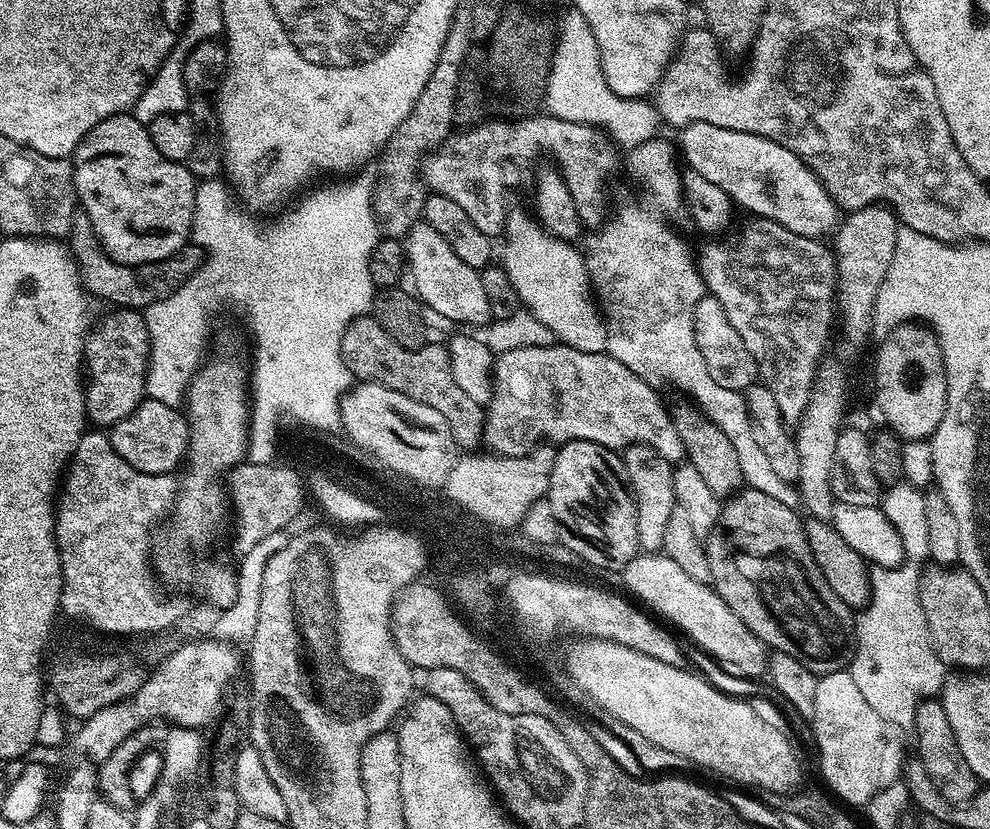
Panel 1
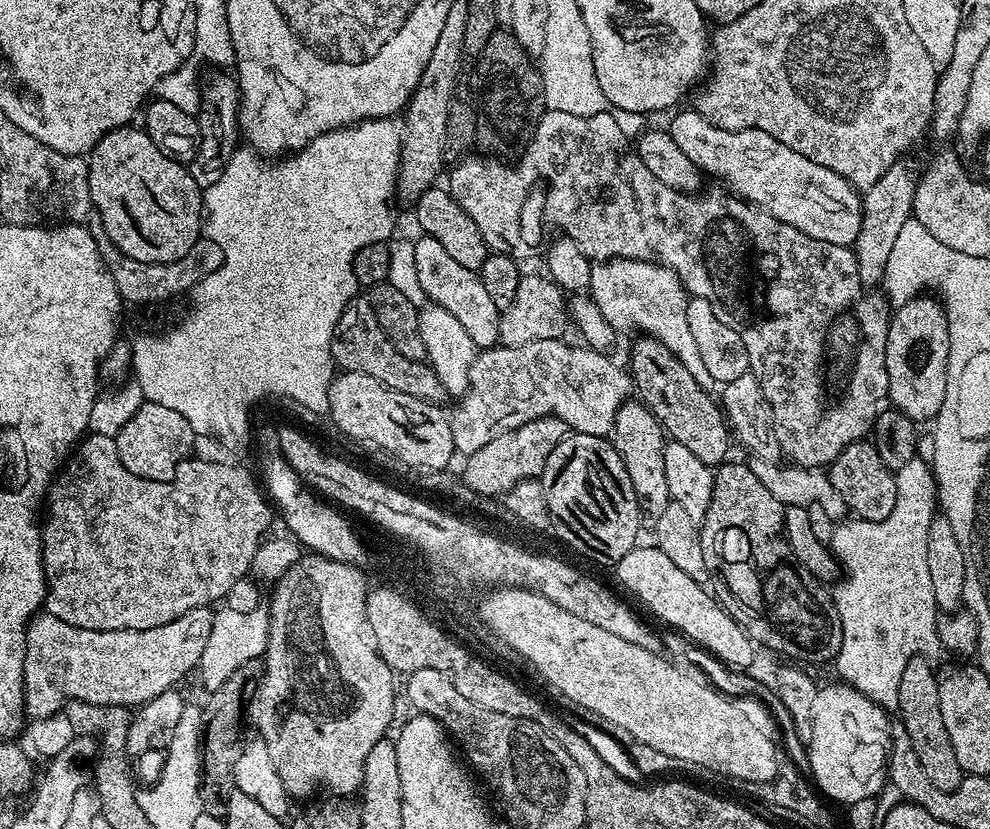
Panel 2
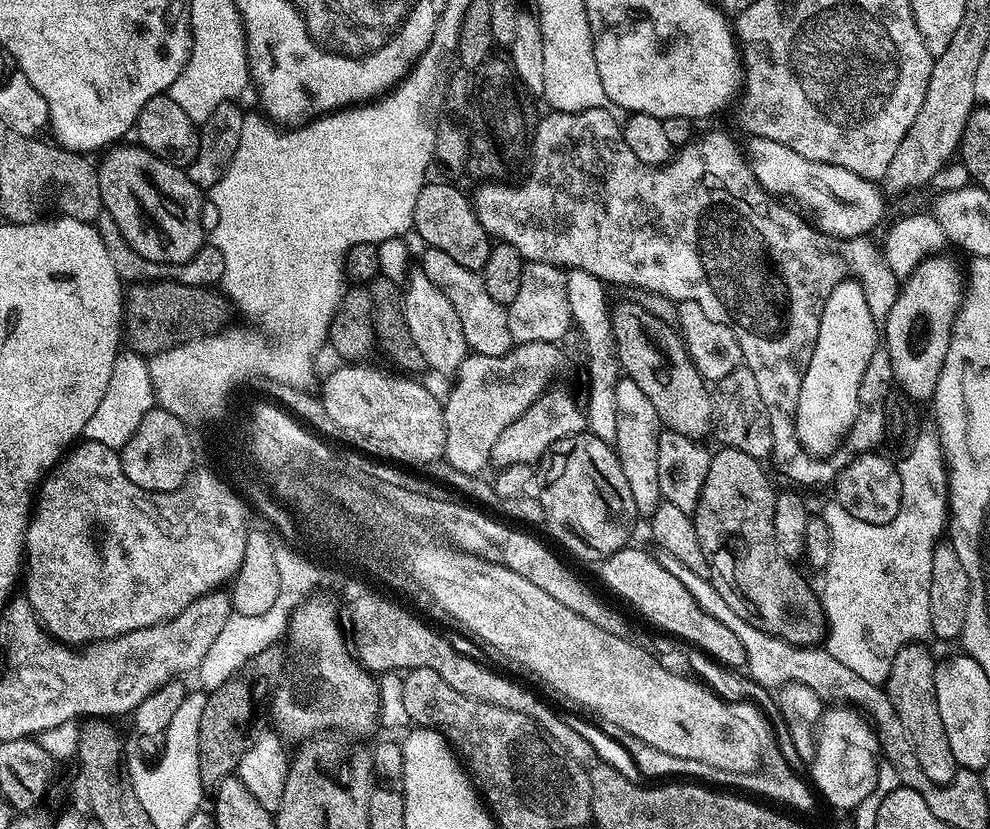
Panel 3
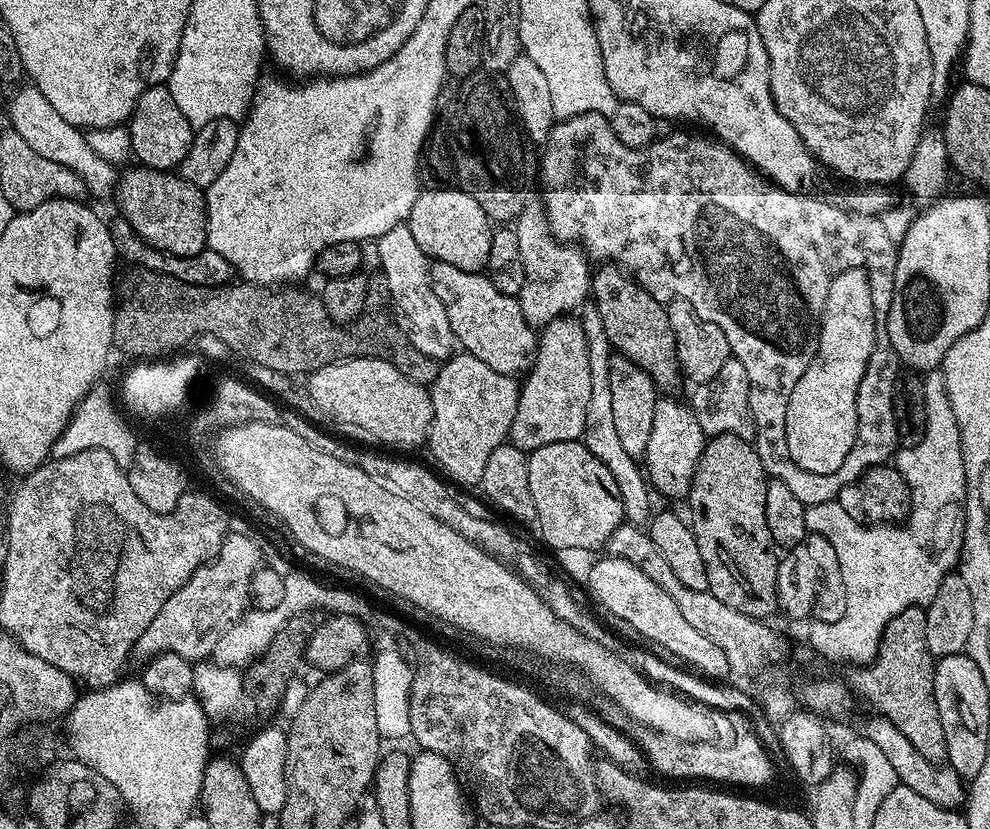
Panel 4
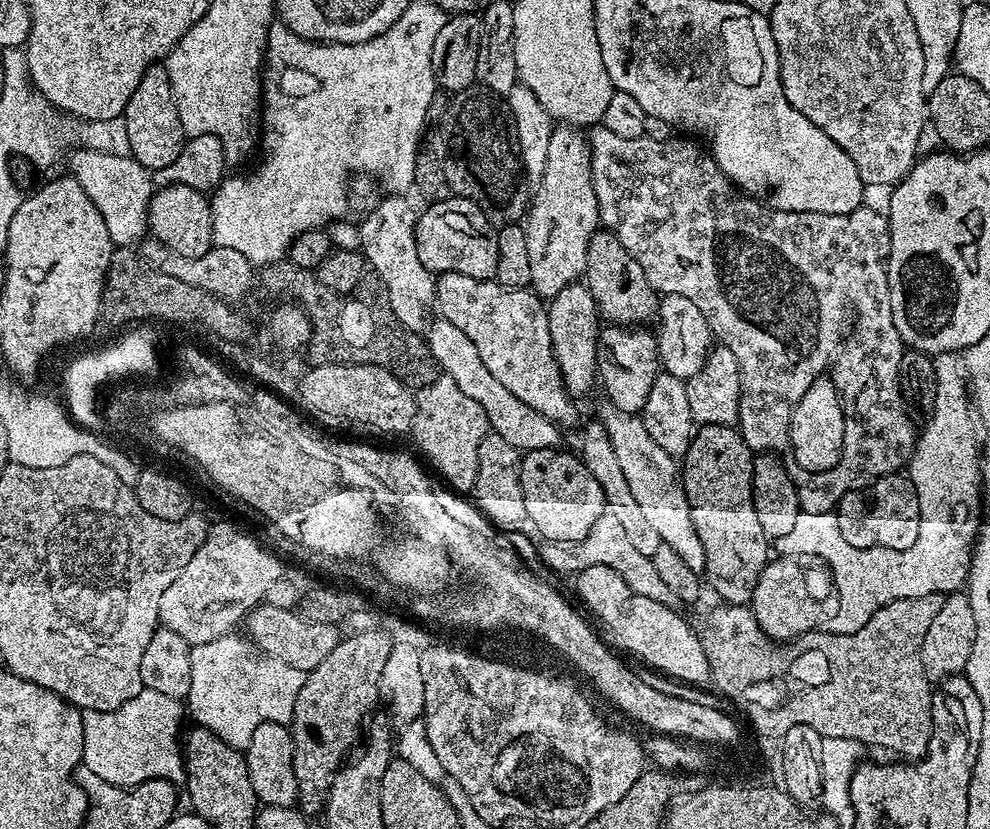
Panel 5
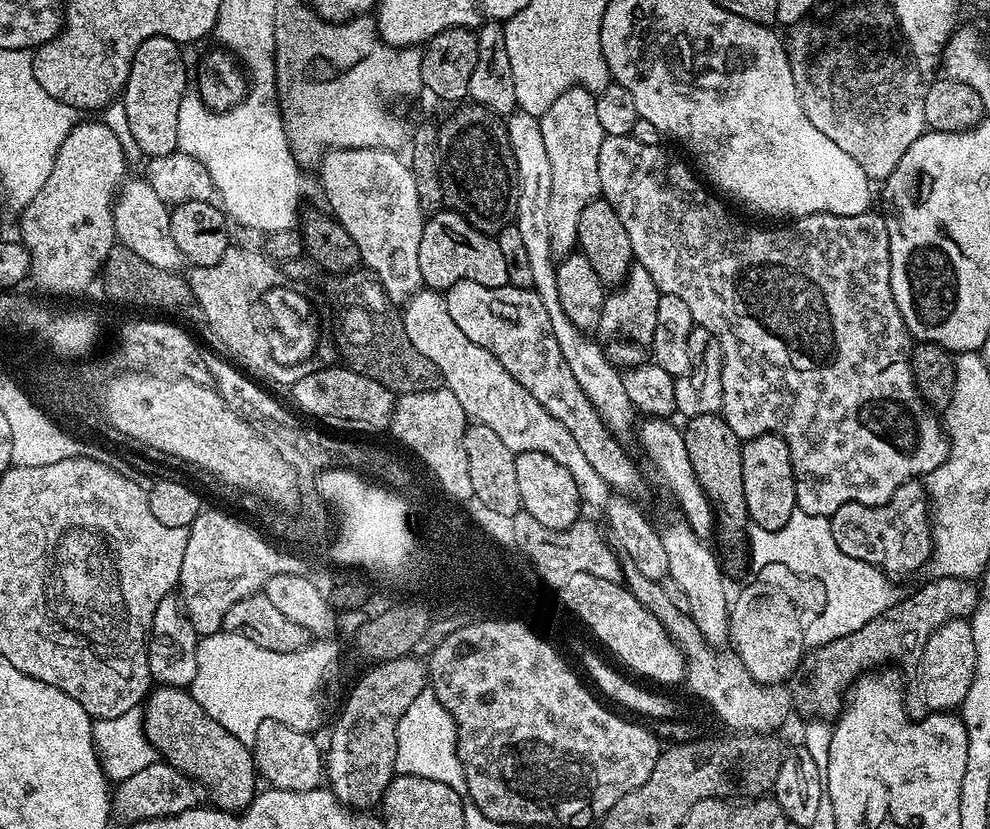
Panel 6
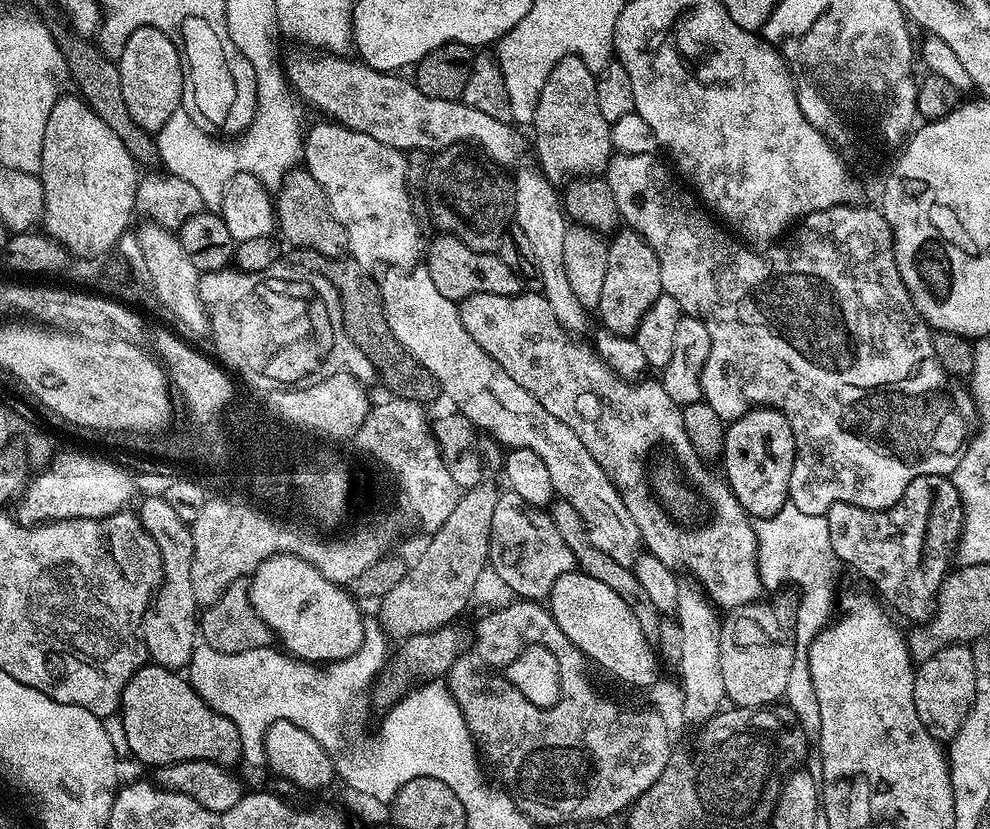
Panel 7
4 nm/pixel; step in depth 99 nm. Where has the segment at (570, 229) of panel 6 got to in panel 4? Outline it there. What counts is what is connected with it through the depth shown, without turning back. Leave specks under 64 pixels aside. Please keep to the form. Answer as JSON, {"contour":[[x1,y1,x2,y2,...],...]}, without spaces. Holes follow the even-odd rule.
{"contour":[[543,207,525,208,522,215,516,217,514,227,518,234,518,250,522,250,522,266,526,266,526,282,522,282,518,297,522,314,533,328,543,330,558,317,575,313,575,308,589,299,592,286,590,260,579,247,557,240]]}

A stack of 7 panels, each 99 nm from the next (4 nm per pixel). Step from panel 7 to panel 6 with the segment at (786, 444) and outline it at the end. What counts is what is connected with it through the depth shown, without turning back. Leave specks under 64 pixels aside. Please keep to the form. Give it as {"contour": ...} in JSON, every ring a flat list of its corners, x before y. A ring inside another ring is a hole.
{"contour":[[767,432,742,444,742,487,746,489,746,510,752,524,762,526,762,530,782,530,786,522,798,511,796,506,796,479,792,469,790,450,782,437]]}

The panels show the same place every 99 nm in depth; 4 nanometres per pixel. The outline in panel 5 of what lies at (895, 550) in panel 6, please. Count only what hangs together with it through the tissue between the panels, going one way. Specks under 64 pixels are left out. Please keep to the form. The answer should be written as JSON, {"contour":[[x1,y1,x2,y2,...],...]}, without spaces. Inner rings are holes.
{"contour":[[904,474,882,476,865,488,848,492,834,509,842,538,855,548,906,550,918,542,920,507,918,490]]}

